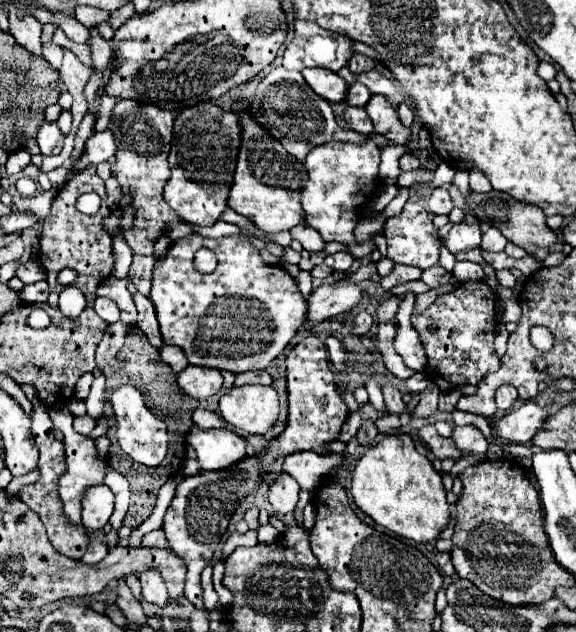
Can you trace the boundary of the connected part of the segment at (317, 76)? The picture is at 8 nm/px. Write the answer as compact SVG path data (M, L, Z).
M321 67L303 71L303 77L307 81L307 85L321 95L323 99L331 101L331 103L341 103L347 97L347 89L349 85L333 71L321 71Z

